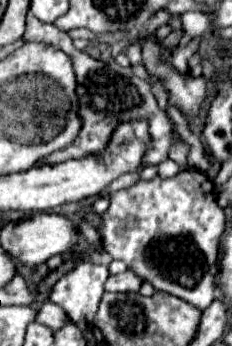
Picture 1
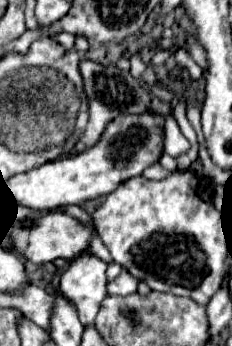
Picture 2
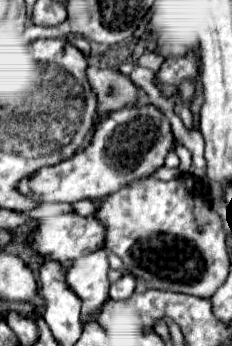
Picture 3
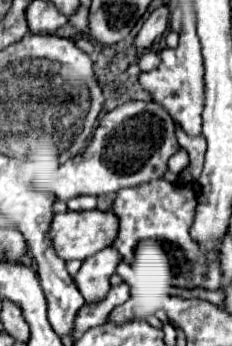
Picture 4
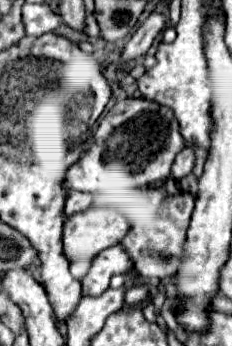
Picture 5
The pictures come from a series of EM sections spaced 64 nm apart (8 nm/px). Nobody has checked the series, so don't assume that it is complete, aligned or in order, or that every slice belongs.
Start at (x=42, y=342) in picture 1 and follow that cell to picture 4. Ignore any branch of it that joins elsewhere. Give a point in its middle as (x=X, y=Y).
(x=15, y=324)

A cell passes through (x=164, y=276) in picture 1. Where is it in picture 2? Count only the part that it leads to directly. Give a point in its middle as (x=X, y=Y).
(x=166, y=233)

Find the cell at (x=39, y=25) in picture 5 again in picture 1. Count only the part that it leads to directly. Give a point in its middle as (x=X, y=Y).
(x=48, y=4)

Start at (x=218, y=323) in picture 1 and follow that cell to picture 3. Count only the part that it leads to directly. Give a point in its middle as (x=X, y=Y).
(x=226, y=302)

